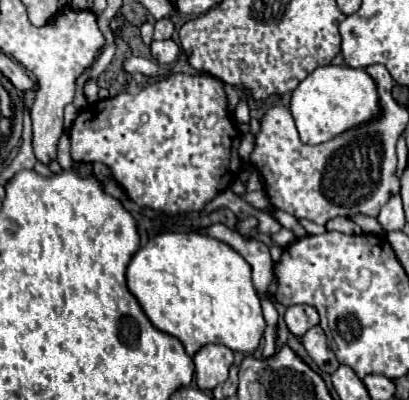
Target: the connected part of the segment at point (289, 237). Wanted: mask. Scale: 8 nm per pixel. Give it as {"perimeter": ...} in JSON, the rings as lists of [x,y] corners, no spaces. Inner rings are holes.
{"perimeter":[[[281,228],[281,230],[279,230],[277,234],[273,234],[271,238],[273,238],[273,242],[275,242],[279,248],[287,248],[287,244],[293,244],[293,242],[295,242],[293,232],[287,230],[287,228]]]}

